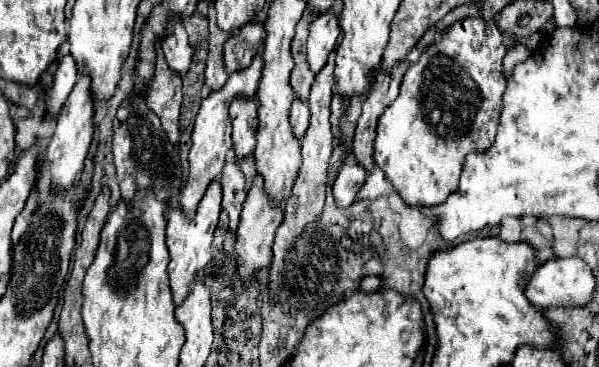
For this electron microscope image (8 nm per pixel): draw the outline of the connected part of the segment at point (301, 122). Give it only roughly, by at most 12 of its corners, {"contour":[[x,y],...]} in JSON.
{"contour":[[307,101],[291,103],[291,125],[301,139],[309,125]]}

